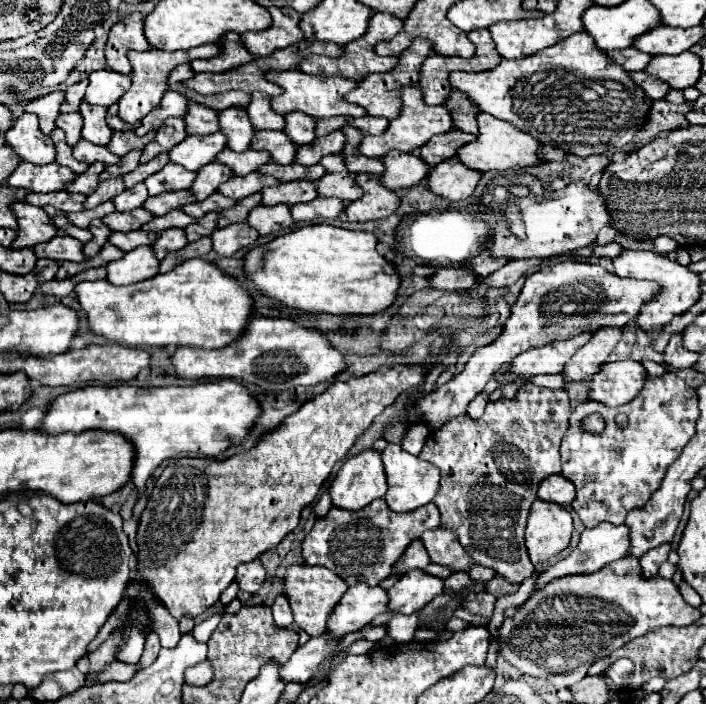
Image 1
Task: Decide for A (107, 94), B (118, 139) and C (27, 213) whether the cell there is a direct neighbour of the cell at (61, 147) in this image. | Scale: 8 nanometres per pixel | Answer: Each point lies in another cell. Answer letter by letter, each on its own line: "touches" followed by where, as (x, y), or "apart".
A: apart
B: apart
C: apart

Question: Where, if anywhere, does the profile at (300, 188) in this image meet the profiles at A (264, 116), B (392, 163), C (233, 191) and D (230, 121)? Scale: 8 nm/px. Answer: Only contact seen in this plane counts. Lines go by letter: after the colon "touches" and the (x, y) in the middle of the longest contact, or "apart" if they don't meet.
A: apart
B: apart
C: touches (268, 186)
D: apart

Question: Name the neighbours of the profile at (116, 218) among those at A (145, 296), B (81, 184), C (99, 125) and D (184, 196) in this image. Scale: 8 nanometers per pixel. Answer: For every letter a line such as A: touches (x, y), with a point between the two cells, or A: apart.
A: apart
B: apart
C: apart
D: touches (148, 210)

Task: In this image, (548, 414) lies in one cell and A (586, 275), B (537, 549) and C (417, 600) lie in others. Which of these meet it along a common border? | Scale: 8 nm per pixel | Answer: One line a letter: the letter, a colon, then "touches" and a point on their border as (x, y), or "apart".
A: touches (448, 420)
B: touches (524, 533)
C: apart

